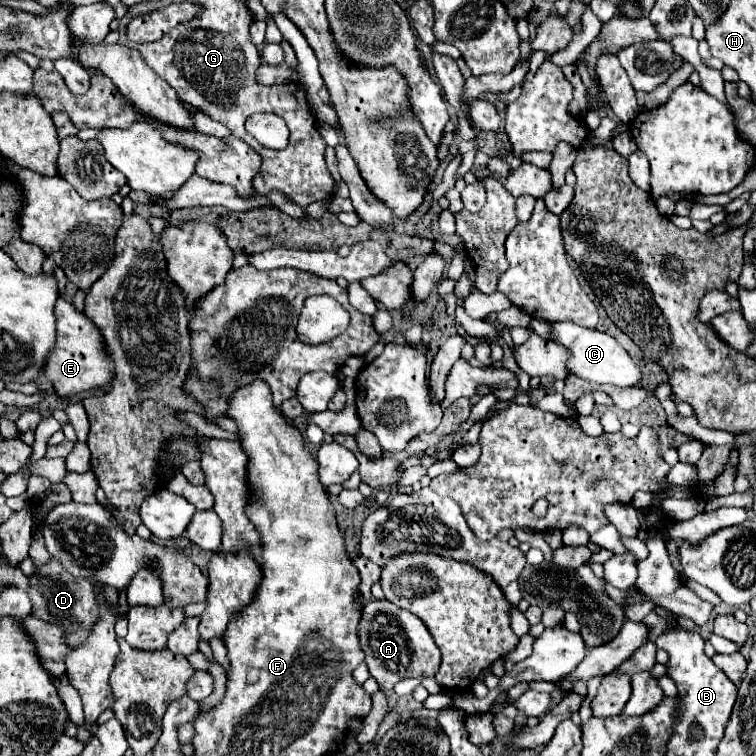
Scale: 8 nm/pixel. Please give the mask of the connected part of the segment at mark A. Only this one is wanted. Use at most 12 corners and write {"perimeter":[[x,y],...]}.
{"perimeter":[[388,599],[362,607],[358,637],[384,691],[432,677],[424,621]]}

